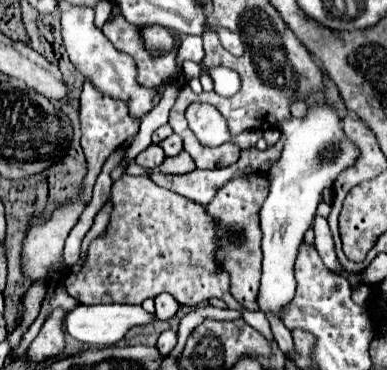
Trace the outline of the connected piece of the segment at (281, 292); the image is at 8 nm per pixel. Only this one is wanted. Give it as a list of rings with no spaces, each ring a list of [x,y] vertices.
[[[315,104],[307,110],[307,116],[303,120],[291,118],[279,126],[279,130],[285,132],[287,140],[281,158],[267,172],[271,178],[271,190],[261,208],[263,274],[257,292],[259,310],[271,312],[277,318],[281,318],[283,308],[295,296],[295,258],[303,244],[305,232],[313,224],[321,192],[325,186],[331,186],[339,172],[351,166],[359,156],[357,148],[345,138],[339,122],[341,120],[331,106]]]

